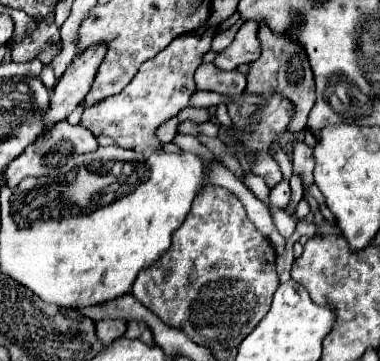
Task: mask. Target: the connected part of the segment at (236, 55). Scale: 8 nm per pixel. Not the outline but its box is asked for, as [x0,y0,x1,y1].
[215,21,261,69]

